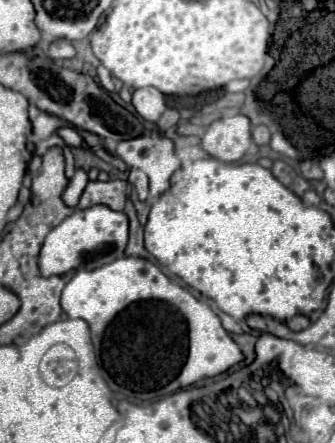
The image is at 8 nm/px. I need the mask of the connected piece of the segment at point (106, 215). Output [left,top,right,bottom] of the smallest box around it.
[40,204,128,276]

